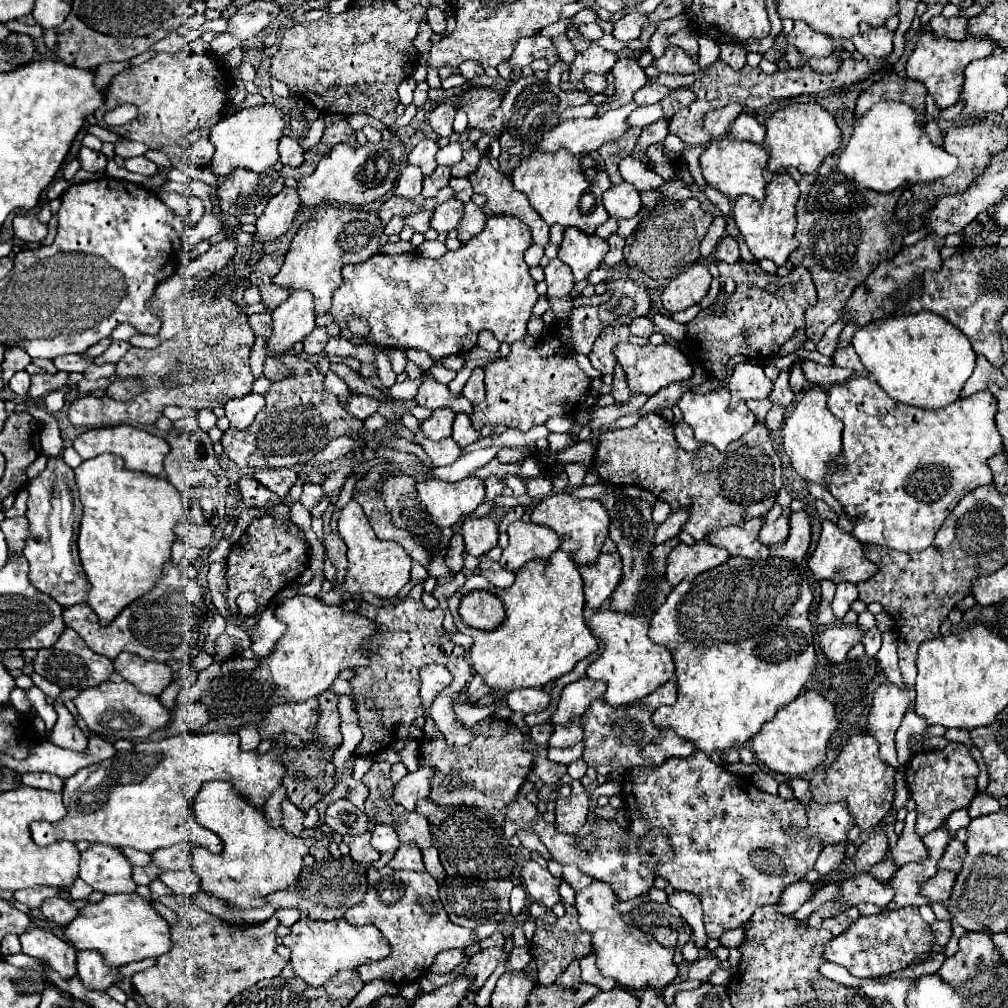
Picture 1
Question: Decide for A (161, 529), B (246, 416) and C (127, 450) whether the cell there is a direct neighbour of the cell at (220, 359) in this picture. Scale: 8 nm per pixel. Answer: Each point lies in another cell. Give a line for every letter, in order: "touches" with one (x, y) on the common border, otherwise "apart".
A: apart
B: touches (237, 397)
C: touches (116, 426)

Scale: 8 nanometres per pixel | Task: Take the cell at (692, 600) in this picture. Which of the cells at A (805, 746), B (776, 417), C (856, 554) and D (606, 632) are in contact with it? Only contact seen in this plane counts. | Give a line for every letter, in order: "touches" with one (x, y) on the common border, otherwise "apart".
A: touches (775, 715)
B: apart
C: touches (808, 568)
D: touches (663, 646)

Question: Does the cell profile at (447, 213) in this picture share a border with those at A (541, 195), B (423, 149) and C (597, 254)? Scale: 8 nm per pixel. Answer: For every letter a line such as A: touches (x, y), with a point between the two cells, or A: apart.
A: apart
B: apart
C: apart

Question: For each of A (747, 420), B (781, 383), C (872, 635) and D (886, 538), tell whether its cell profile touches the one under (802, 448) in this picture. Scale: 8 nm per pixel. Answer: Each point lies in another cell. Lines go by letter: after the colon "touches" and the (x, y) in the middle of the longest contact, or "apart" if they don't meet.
A: apart
B: touches (793, 404)
C: apart
D: touches (841, 437)

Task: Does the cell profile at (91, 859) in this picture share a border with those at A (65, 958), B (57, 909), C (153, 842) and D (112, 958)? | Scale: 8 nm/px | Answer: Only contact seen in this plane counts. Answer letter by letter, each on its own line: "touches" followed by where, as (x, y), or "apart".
A: apart
B: apart
C: touches (106, 843)
D: touches (119, 893)

